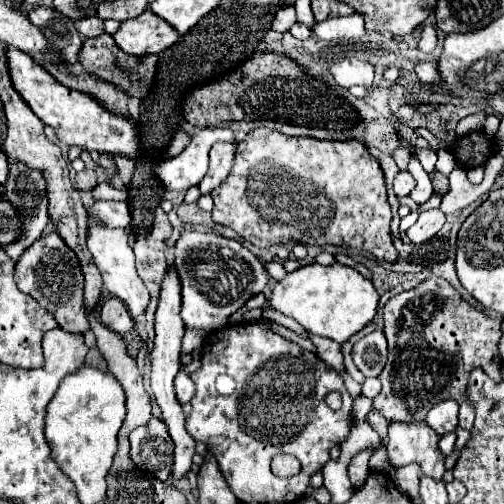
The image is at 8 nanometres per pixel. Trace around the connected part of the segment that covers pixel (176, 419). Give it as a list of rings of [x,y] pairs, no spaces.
[[[173,266],[167,268],[163,284],[161,284],[161,294],[159,294],[159,304],[155,310],[155,340],[153,340],[153,352],[151,352],[151,388],[155,394],[155,400],[163,412],[163,422],[169,428],[169,434],[175,442],[175,462],[173,462],[173,478],[181,480],[187,476],[191,470],[191,458],[195,454],[195,440],[189,436],[185,430],[185,420],[187,416],[183,414],[183,408],[175,396],[173,380],[179,370],[179,348],[181,348],[181,338],[185,334],[183,320],[179,316],[181,312],[181,278]]]

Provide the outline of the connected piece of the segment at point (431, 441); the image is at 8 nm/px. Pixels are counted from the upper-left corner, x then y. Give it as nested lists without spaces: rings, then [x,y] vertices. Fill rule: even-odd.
[[[389,424],[387,452],[391,464],[401,468],[417,462],[425,476],[442,480],[445,473],[445,456],[437,450],[441,436],[431,432],[427,424]]]

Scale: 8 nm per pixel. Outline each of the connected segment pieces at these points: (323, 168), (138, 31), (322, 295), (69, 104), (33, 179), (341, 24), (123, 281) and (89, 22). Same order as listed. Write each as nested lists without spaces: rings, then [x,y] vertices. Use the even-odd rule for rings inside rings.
[[[255,128],[237,144],[237,154],[227,180],[211,194],[215,200],[213,220],[231,226],[243,240],[257,248],[275,244],[347,246],[375,254],[395,264],[399,252],[391,240],[391,206],[387,202],[385,174],[377,158],[359,140],[319,140],[285,136],[277,130]]]
[[[145,10],[141,16],[121,22],[113,40],[125,54],[145,56],[161,54],[171,48],[177,42],[177,36],[165,20],[159,20],[151,10]]]
[[[309,264],[279,280],[271,292],[269,306],[285,316],[295,318],[309,334],[331,338],[345,344],[355,332],[373,320],[377,310],[379,294],[369,280],[357,270],[343,264]]]
[[[7,46],[7,66],[13,88],[27,102],[33,114],[45,126],[51,126],[55,130],[61,144],[79,146],[83,150],[107,152],[107,154],[123,154],[127,158],[139,158],[139,136],[133,120],[115,116],[107,112],[99,102],[95,102],[91,96],[61,86],[31,56],[23,56],[21,52],[15,52],[15,48],[11,46]]]
[[[11,164],[9,166],[9,178],[7,178],[5,196],[11,202],[11,206],[19,212],[19,218],[21,218],[21,236],[19,236],[19,240],[13,240],[11,244],[7,244],[5,252],[11,258],[19,260],[19,256],[29,248],[29,244],[35,242],[37,238],[41,238],[41,234],[45,232],[45,228],[49,224],[47,196],[45,196],[45,188],[43,188],[43,178],[39,176],[39,172],[31,172],[23,164]]]
[[[359,14],[347,16],[347,18],[333,18],[327,22],[315,22],[313,34],[323,40],[345,40],[359,38],[365,34],[363,18]],[[361,20],[361,24],[359,24]]]
[[[91,220],[87,222],[87,248],[93,256],[93,262],[95,266],[99,268],[101,276],[103,276],[103,286],[113,294],[117,296],[119,300],[125,302],[129,314],[135,318],[139,314],[145,312],[147,304],[149,304],[149,292],[143,284],[143,280],[137,276],[137,270],[135,270],[135,258],[133,258],[133,250],[131,250],[131,244],[129,244],[129,238],[127,238],[127,232],[123,228],[107,228],[103,222],[99,220]]]
[[[97,16],[81,18],[81,20],[75,22],[75,28],[83,38],[95,38],[95,36],[99,36],[103,32],[103,20],[99,20]]]

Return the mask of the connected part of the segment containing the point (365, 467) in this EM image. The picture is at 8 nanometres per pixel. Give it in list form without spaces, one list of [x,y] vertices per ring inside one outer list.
[[[363,450],[355,454],[349,462],[349,478],[355,488],[361,488],[365,484],[365,478],[369,474],[369,456],[371,456],[371,450]]]

